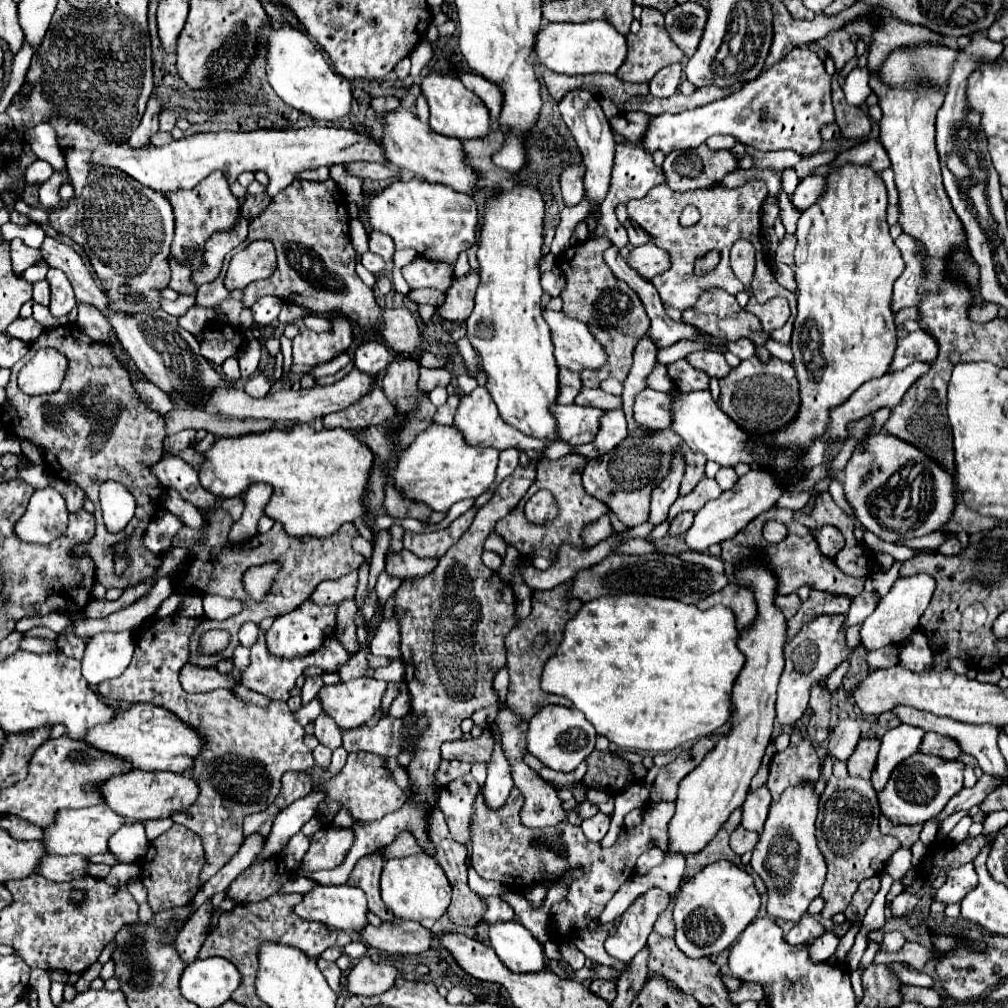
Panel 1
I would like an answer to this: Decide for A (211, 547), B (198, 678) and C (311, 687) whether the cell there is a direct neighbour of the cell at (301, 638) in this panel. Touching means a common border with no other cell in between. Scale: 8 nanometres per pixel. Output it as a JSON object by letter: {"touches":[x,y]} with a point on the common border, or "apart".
{"A":{"touches":[292,609]},"B":"apart","C":"apart"}

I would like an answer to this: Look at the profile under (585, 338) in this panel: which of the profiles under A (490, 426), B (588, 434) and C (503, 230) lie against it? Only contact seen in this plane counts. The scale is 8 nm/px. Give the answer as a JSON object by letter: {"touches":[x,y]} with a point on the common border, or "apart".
{"A":"apart","B":"apart","C":{"touches":[550,338]}}

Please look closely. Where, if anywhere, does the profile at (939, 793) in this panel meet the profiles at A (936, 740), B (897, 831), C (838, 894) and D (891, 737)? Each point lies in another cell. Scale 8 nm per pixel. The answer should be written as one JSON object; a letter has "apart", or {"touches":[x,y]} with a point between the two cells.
{"A":{"touches":[936,755]},"B":{"touches":[899,823]},"C":{"touches":[878,803]},"D":{"touches":[895,766]}}

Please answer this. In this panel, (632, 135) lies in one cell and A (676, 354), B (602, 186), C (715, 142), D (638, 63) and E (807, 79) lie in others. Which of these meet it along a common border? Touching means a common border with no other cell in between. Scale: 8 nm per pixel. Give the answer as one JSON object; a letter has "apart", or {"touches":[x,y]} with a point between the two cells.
{"A":"apart","B":{"touches":[610,126]},"C":"apart","D":"apart","E":{"touches":[646,130]}}

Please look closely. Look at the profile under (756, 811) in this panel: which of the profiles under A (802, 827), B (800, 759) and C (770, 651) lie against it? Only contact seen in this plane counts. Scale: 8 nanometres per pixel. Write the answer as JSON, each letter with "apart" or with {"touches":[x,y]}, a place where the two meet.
{"A":{"touches":[766,818]},"B":{"touches":[769,791]},"C":{"touches":[745,797]}}

